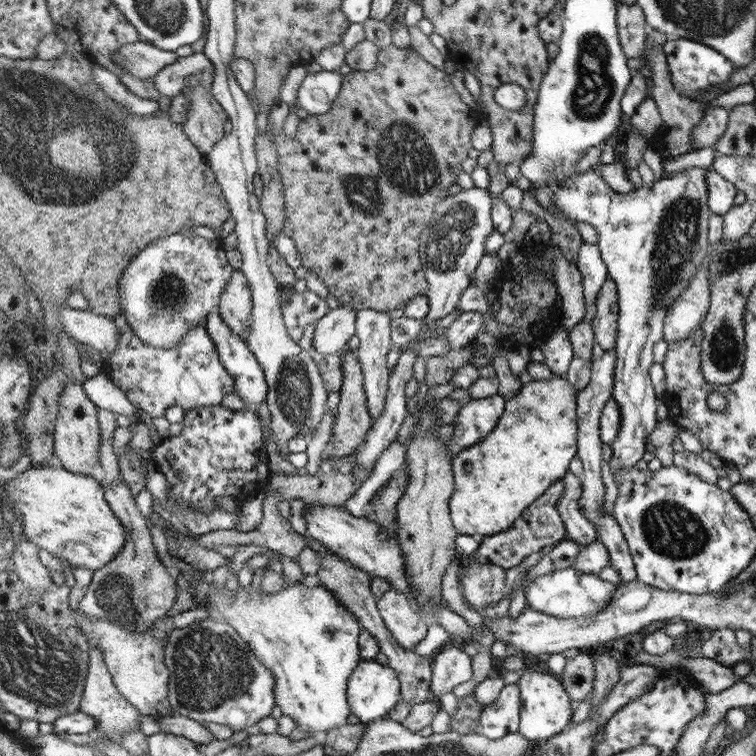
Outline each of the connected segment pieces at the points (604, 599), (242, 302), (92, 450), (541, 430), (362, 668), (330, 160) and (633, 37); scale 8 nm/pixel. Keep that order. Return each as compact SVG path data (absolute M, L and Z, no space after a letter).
M572 566L544 576L537 576L529 582L525 589L525 597L527 606L537 609L538 612L546 613L548 616L570 619L580 616L594 616L597 612L602 611L613 599L618 587L618 584L602 580L602 577L597 573L586 574Z
M233 269L232 279L219 301L218 313L232 334L243 340L249 328L252 307L251 289L244 273L240 269Z
M84 381L70 382L61 398L61 412L57 422L55 454L63 466L78 474L92 474L100 464L102 450L102 428L98 420L99 406L89 397Z
M553 372L545 381L524 383L519 393L505 404L505 412L495 430L482 442L453 457L452 467L456 477L449 512L462 534L482 534L487 537L508 530L524 512L554 483L563 478L576 458L577 393L567 375Z
M378 662L358 664L349 678L348 702L362 723L382 719L400 700L400 678L389 666Z
M390 45L383 47L377 58L377 65L372 70L353 71L342 77L340 92L334 92L334 104L324 114L308 114L298 123L293 139L278 135L280 140L280 169L282 191L284 192L284 225L283 234L295 242L302 259L302 266L313 270L324 283L330 294L338 299L341 305L351 306L358 311L377 309L389 312L394 308L403 308L412 298L423 296L429 289L428 278L425 277L424 266L421 264L421 239L430 220L436 215L438 204L448 197L448 188L457 184L458 176L466 168L466 160L470 160L470 152L474 152L472 140L478 124L482 124L484 112L475 110L458 95L458 87L450 79L446 71L436 68L426 59L422 60L410 45Z
M620 3L617 7L617 28L623 53L630 58L642 57L646 42L644 9L638 3Z

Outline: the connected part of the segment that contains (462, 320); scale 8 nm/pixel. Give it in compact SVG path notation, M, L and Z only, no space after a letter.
M464 310L459 317L446 328L442 337L450 344L450 350L470 345L483 326L483 314Z

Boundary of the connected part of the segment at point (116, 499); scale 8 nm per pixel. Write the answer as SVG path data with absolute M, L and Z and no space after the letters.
M123 475L108 487L106 498L113 505L114 512L123 519L125 528L129 529L129 543L126 543L124 552L117 559L94 572L80 608L100 617L100 620L120 624L134 634L150 632L160 620L171 616L170 610L181 598L181 586L158 556L152 530L148 526L148 516L141 511L134 491Z

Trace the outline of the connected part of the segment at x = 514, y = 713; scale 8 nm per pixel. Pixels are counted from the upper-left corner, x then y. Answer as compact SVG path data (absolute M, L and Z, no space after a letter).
M518 682L504 686L496 704L483 708L479 718L479 732L494 740L518 731L521 704Z

